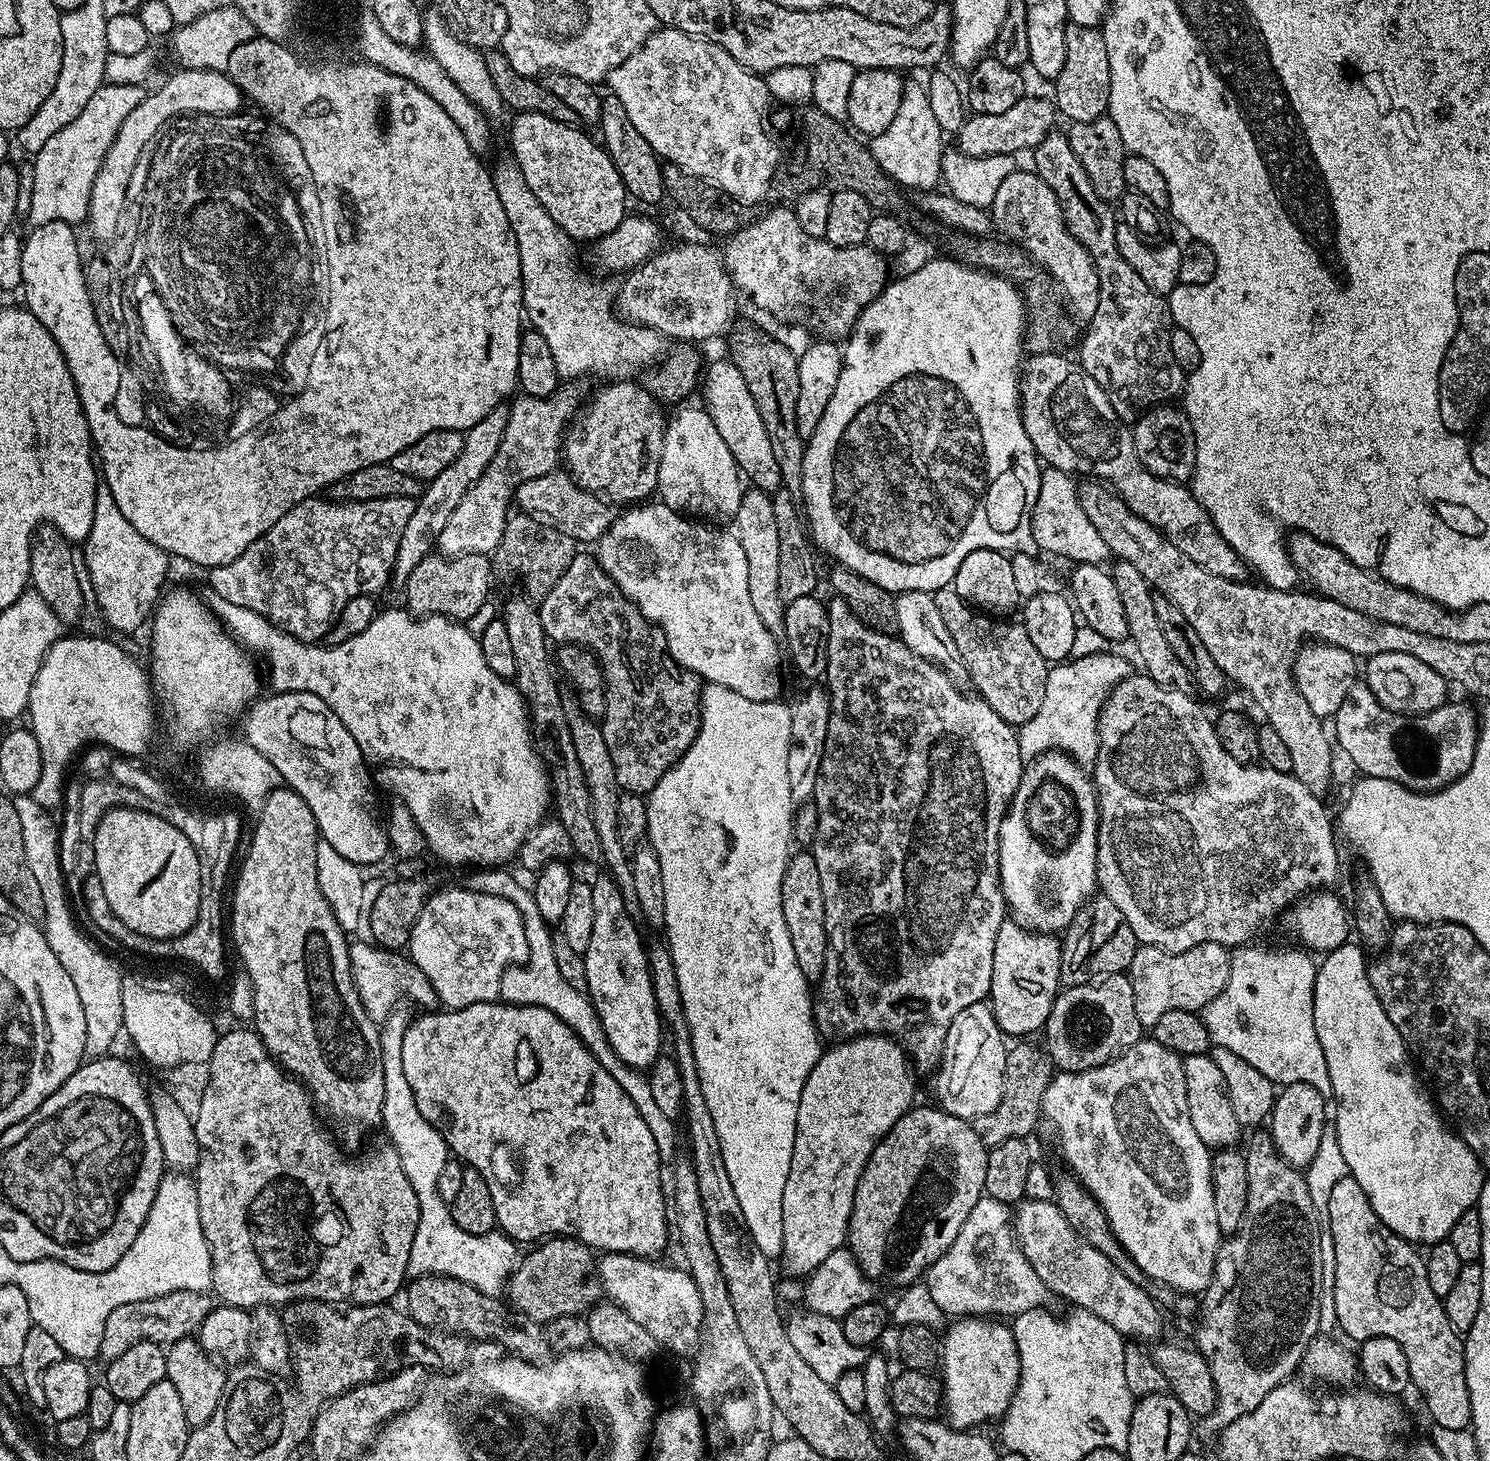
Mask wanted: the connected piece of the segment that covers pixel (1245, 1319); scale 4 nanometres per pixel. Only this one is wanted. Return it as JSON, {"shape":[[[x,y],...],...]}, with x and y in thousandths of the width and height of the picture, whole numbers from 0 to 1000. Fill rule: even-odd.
{"shape":[[[852,774],[843,775],[835,789],[837,793],[838,830],[832,843],[826,844],[819,852],[813,877],[807,886],[808,904],[803,908],[801,918],[811,932],[816,949],[815,965],[801,977],[802,982],[808,986],[815,986],[821,977],[834,971],[834,968],[839,968],[852,951],[862,947],[866,943],[864,941],[874,934],[879,919],[887,911],[887,845],[877,806],[859,792]]]}

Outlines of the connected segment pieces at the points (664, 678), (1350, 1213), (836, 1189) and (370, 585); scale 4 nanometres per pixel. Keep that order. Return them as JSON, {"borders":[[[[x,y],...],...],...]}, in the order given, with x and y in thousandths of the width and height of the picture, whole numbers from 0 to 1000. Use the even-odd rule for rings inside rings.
{"borders":[[[[387,380],[383,385],[383,387],[380,387],[380,393],[377,393],[377,396],[374,396],[374,398],[372,398],[369,407],[366,407],[362,411],[361,415],[362,417],[364,431],[371,441],[390,441],[391,443],[395,444],[400,448],[400,451],[403,452],[403,458],[405,462],[405,472],[407,472],[407,486],[405,487],[403,498],[405,503],[407,511],[409,515],[409,519],[411,520],[412,530],[414,530],[415,539],[419,542],[426,542],[428,543],[437,542],[438,539],[444,533],[444,530],[449,528],[459,518],[460,513],[464,510],[466,505],[468,502],[468,500],[470,499],[470,475],[471,473],[470,463],[466,462],[462,457],[456,457],[456,454],[449,448],[448,440],[446,435],[443,433],[442,429],[436,427],[434,422],[427,417],[427,414],[419,409],[415,404],[415,401],[412,398],[403,389],[403,385],[400,383],[399,380]]],[[[906,804],[896,809],[895,815],[893,817],[893,844],[895,847],[897,866],[894,887],[899,911],[902,911],[905,914],[904,916],[909,919],[923,914],[936,916],[936,919],[944,924],[948,950],[953,952],[961,969],[960,974],[974,979],[985,978],[988,973],[988,966],[983,940],[983,919],[981,912],[973,908],[973,902],[970,902],[968,889],[960,883],[956,860],[950,858],[952,856],[946,849],[936,845],[926,836],[925,831],[922,831],[922,825],[919,825],[919,820],[917,820],[917,815],[914,815],[914,812],[911,812],[910,807]]],[[[572,709],[551,719],[536,754],[536,768],[533,779],[533,790],[530,804],[528,804],[528,815],[525,815],[525,842],[526,849],[523,860],[526,868],[532,873],[542,875],[560,856],[567,854],[569,837],[573,828],[573,817],[579,806],[579,801],[589,782],[613,758],[615,734],[605,715],[597,709]]],[[[268,339],[267,341],[254,341],[253,342],[246,342],[246,344],[232,344],[229,345],[228,342],[222,341],[215,342],[217,341],[207,341],[200,344],[192,352],[189,352],[189,355],[187,355],[187,357],[184,357],[184,360],[181,360],[181,363],[179,363],[179,366],[176,366],[168,374],[162,376],[162,379],[160,379],[160,382],[157,382],[157,385],[139,389],[140,400],[142,402],[143,407],[146,408],[144,410],[151,413],[162,415],[165,418],[170,418],[173,420],[178,422],[181,426],[185,427],[190,433],[195,433],[197,437],[205,439],[215,439],[219,436],[223,427],[226,424],[226,422],[230,418],[230,415],[232,411],[238,408],[253,407],[252,405],[256,405],[258,402],[261,402],[263,396],[263,388],[267,379],[267,371],[270,368],[270,363],[272,363],[272,357],[275,357],[275,352],[278,352],[279,342],[275,339]]]]}

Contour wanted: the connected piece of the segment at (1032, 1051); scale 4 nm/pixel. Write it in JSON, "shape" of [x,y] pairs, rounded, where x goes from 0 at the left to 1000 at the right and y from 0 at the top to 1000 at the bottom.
{"shape":[[[685,713],[681,716],[677,717],[677,723],[675,724],[675,735],[674,736],[674,745],[672,746],[672,754],[670,754],[670,757],[667,760],[664,760],[664,762],[659,762],[654,767],[655,775],[658,777],[658,781],[662,784],[666,783],[672,783],[675,782],[677,779],[690,779],[692,775],[695,773],[695,769],[699,767],[699,754],[701,752],[701,747],[702,743],[706,739],[707,736],[707,730],[706,726],[703,719],[700,717],[695,717],[694,715],[690,715],[693,713]]]}

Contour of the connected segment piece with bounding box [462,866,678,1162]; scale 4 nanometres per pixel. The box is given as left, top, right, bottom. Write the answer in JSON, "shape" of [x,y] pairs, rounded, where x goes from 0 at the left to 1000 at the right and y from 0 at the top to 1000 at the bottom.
{"shape":[[[329,593],[326,595],[316,596],[318,598],[310,602],[311,607],[315,608],[317,611],[326,611],[330,613],[340,615],[342,617],[345,617],[348,626],[350,626],[350,634],[353,637],[354,656],[350,661],[342,661],[338,665],[336,673],[335,684],[342,687],[355,687],[364,689],[373,694],[374,697],[377,697],[377,700],[380,700],[380,702],[383,702],[383,705],[385,705],[385,708],[388,708],[389,713],[399,721],[399,724],[401,726],[404,732],[407,732],[407,735],[409,735],[409,738],[412,738],[412,741],[415,741],[415,743],[417,743],[417,746],[420,746],[420,749],[423,749],[423,754],[426,754],[426,757],[428,757],[428,762],[431,762],[434,771],[436,771],[436,777],[442,784],[444,795],[448,795],[448,793],[454,789],[454,767],[447,765],[447,762],[444,762],[444,760],[439,755],[439,749],[436,749],[434,736],[432,733],[423,730],[420,727],[417,727],[417,724],[415,724],[415,721],[412,720],[404,705],[404,700],[401,697],[397,685],[393,680],[385,678],[380,670],[377,669],[372,656],[370,648],[372,639],[368,630],[364,628],[364,626],[361,626],[361,617],[358,617],[356,610],[354,607],[351,608],[342,598],[338,596],[341,595],[336,593]]]}

